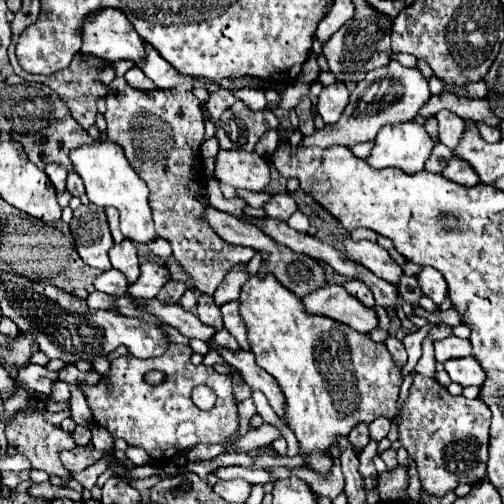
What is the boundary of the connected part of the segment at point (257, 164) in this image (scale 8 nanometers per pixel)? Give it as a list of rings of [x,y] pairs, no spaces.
[[[219,151],[215,157],[215,179],[235,189],[263,191],[269,185],[269,163],[255,151]]]

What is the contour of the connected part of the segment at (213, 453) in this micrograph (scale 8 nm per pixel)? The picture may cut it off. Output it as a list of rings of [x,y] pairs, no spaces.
[[[229,441],[227,443],[221,443],[221,445],[211,445],[211,447],[207,447],[207,445],[199,445],[199,447],[191,447],[189,451],[187,451],[187,461],[201,461],[201,459],[213,459],[213,457],[217,457],[221,451],[223,451],[223,447],[225,445],[229,445]]]

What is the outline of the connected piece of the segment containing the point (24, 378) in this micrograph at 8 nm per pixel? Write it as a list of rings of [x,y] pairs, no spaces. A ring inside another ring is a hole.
[[[29,365],[23,371],[19,371],[19,381],[27,389],[31,389],[35,393],[41,393],[45,397],[51,397],[53,383],[57,379],[59,379],[57,371],[49,371],[47,367],[41,367],[41,365]]]

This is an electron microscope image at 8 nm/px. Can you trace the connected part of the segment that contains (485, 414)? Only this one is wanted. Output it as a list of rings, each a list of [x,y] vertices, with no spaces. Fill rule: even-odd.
[[[415,375],[397,417],[397,429],[401,445],[415,461],[421,491],[433,497],[443,497],[461,483],[475,485],[479,479],[485,479],[489,423],[491,411],[487,411],[479,399],[471,401],[463,395],[453,397],[435,379]]]

